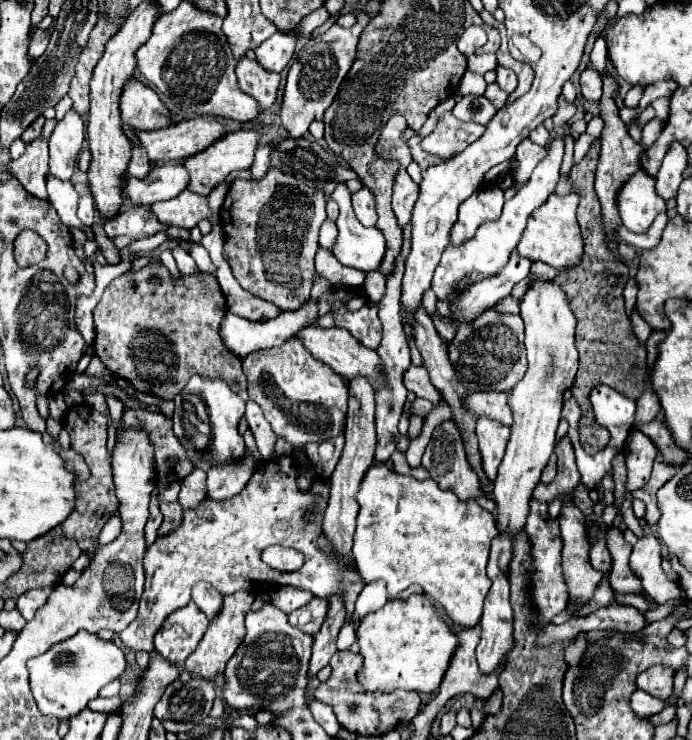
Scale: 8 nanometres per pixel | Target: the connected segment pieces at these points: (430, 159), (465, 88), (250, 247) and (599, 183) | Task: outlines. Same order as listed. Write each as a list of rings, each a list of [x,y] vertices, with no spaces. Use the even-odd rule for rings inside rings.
[[[417,135],[410,138],[408,144],[410,145],[414,161],[416,161],[422,169],[426,169],[426,167],[432,167],[432,165],[438,165],[438,163],[444,163],[444,161],[446,161],[446,159],[440,159],[440,157],[436,157],[436,155],[432,155],[432,153],[424,153],[424,151],[418,147]]]
[[[466,71],[460,79],[460,85],[458,85],[458,93],[460,95],[482,95],[486,89],[486,81],[482,75],[476,75],[472,71]]]
[[[268,169],[258,181],[236,179],[220,209],[224,259],[246,291],[274,303],[282,311],[294,311],[310,297],[316,277],[314,255],[318,251],[318,231],[324,221],[324,193],[310,189],[292,175]]]
[[[604,71],[602,83],[604,83],[604,95],[600,99],[600,117],[604,121],[604,129],[600,135],[602,149],[600,149],[598,169],[596,169],[596,191],[598,191],[598,199],[602,203],[602,217],[604,217],[604,225],[606,225],[606,235],[614,237],[614,229],[620,225],[618,211],[614,211],[614,195],[618,193],[618,187],[622,187],[622,179],[628,179],[634,171],[640,169],[640,157],[644,153],[644,147],[628,135],[628,127],[618,115],[618,105],[616,105],[616,97],[614,97],[620,89],[618,79],[610,71]]]

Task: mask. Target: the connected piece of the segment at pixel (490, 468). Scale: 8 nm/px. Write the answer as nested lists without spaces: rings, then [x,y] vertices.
[[[480,419],[476,425],[476,435],[480,443],[480,455],[482,455],[482,469],[490,483],[494,483],[498,465],[502,461],[502,455],[506,451],[506,443],[510,437],[510,427],[504,427],[500,423],[494,423],[492,419]]]

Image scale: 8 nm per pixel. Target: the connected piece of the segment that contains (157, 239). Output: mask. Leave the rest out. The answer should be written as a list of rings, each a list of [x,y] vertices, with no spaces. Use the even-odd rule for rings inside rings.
[[[158,231],[156,235],[133,241],[128,247],[133,251],[148,252],[152,251],[152,249],[156,249],[156,247],[158,247],[160,243],[164,243],[164,241],[166,241],[166,233],[164,233],[164,231]]]

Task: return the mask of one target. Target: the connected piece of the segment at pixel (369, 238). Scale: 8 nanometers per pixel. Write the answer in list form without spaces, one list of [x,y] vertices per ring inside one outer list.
[[[338,183],[338,187],[334,189],[334,193],[330,195],[338,207],[340,207],[340,217],[336,221],[336,227],[338,227],[338,239],[336,239],[336,245],[332,249],[332,255],[342,263],[342,265],[348,265],[348,267],[354,267],[354,269],[360,269],[360,271],[372,271],[372,269],[380,269],[382,261],[384,261],[384,255],[386,255],[386,237],[380,229],[368,229],[368,227],[362,227],[356,217],[354,217],[354,211],[352,211],[352,205],[350,205],[350,191],[346,187],[346,183]]]

